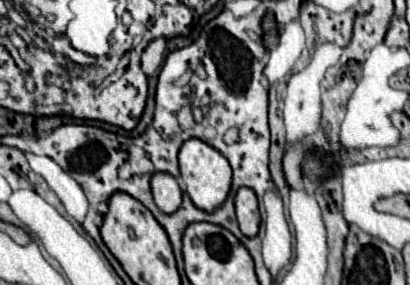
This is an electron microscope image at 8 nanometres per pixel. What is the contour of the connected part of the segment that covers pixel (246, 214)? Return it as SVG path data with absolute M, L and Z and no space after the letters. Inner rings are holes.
M241 187L235 195L235 209L237 209L237 221L241 231L247 237L255 237L259 231L259 205L257 205L257 197L253 193L253 189L249 187Z

